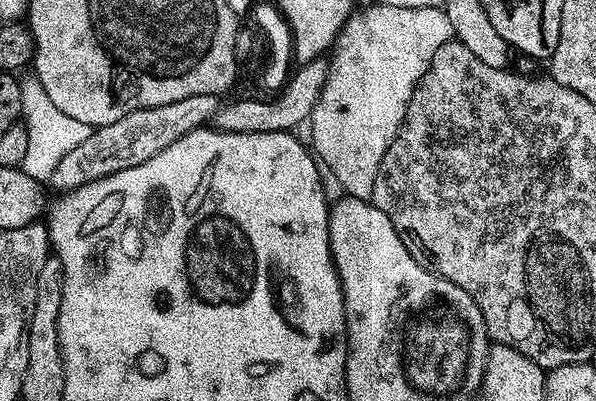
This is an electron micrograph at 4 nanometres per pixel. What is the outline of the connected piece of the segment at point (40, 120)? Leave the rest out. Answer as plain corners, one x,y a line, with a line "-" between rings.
29,75
29,78
25,77
22,80
20,93
23,104
21,119
23,125
28,129
27,154
21,170
37,182
45,183
57,167
62,166
67,153
75,149
80,142
85,141
92,134
93,129
56,108
55,103
51,101
51,97
48,97
47,91
43,89
42,83
37,80
36,76

